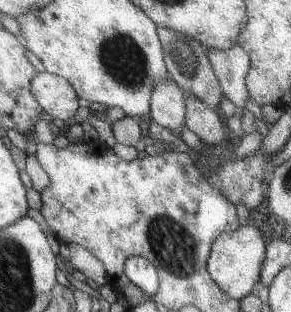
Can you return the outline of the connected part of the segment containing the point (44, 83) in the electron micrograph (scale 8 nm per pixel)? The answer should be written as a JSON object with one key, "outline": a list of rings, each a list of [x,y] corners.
{"outline":[[[39,73],[30,83],[30,90],[49,116],[63,121],[77,112],[77,92],[65,78]]]}

